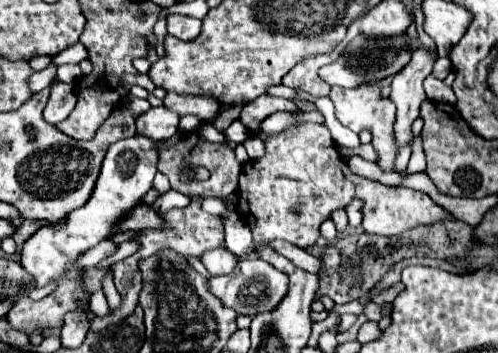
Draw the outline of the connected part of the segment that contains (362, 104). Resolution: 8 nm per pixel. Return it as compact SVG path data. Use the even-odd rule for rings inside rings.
M366 85L366 87L356 87L356 89L344 89L344 87L332 87L330 91L330 99L334 101L336 107L336 119L352 129L354 133L360 133L362 129L370 129L372 133L372 145L378 153L378 165L382 167L382 171L396 171L394 169L394 161L396 161L396 139L394 139L394 115L396 115L396 107L390 99L382 99L380 97L380 89L378 85Z

